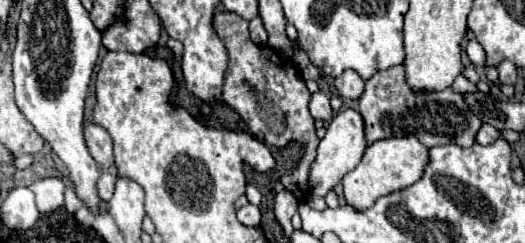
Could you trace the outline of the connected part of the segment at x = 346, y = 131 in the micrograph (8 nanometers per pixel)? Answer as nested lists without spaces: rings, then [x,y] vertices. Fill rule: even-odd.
[[[343,107],[331,119],[331,125],[327,127],[327,133],[325,133],[325,137],[321,139],[321,143],[317,147],[317,159],[315,159],[315,163],[311,165],[311,171],[309,171],[311,193],[325,197],[327,191],[331,191],[335,185],[341,183],[345,173],[349,173],[351,169],[357,167],[357,163],[363,157],[365,147],[367,147],[367,143],[365,143],[365,123],[363,123],[363,117],[359,115],[357,109]]]

